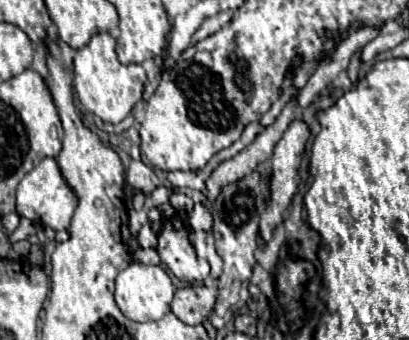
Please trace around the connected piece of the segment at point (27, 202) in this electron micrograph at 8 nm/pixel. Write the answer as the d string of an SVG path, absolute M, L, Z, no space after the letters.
M44 158L36 168L32 168L16 188L16 212L32 222L40 222L52 230L66 230L70 226L76 208L76 196L70 192L68 184L62 180L60 168L54 158Z

